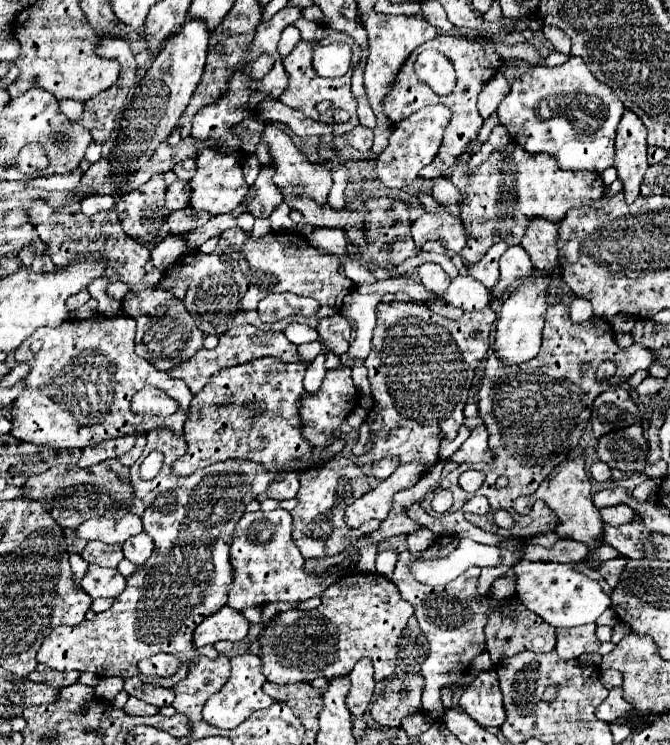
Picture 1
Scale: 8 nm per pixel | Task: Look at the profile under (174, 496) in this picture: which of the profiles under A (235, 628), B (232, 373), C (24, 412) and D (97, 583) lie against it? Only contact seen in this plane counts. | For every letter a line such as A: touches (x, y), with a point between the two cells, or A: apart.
A: touches (202, 621)
B: touches (225, 460)
C: touches (166, 428)
D: touches (123, 589)

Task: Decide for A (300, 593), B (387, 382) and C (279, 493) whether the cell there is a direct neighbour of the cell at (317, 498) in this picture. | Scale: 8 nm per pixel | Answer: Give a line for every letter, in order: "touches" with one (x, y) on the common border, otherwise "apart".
A: touches (293, 538)
B: touches (349, 506)
C: touches (298, 484)

